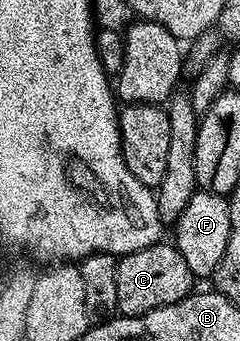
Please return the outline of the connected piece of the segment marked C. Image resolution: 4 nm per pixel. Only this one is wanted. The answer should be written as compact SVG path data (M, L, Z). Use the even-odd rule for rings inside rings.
M160 240L153 246L146 246L132 254L124 254L116 261L117 310L120 315L137 318L153 312L162 306L177 304L192 293L193 276L185 256L173 244Z

